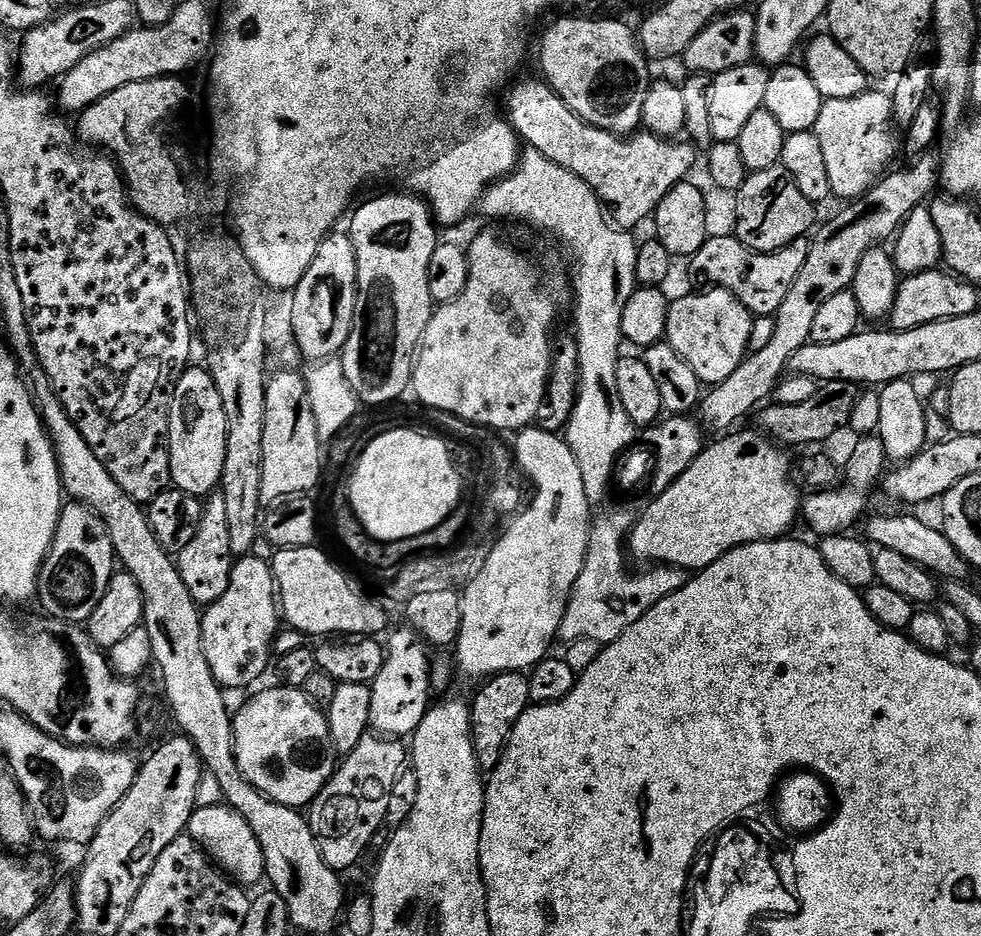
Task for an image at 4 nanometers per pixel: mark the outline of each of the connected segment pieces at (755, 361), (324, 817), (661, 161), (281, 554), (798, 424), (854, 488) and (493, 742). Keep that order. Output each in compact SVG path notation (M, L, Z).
M932 155L915 157L911 161L912 166L901 172L889 171L865 196L841 207L844 209L833 220L826 221L824 225L821 223L815 229L808 245L806 263L802 265L798 278L794 278L790 294L786 294L782 306L778 306L776 311L774 334L770 343L745 358L738 370L726 378L726 382L711 385L703 393L698 405L698 420L705 433L731 433L739 425L736 424L739 420L746 419L752 411L755 413L771 397L772 391L780 385L788 372L790 358L794 358L802 346L810 343L810 330L814 326L818 309L829 298L834 298L834 294L849 291L854 282L854 274L858 274L858 262L862 262L870 249L891 241L905 218L933 195L932 187L935 189L940 182L940 156Z
M379 734L364 736L362 742L339 761L328 785L312 801L307 813L308 825L312 827L326 866L335 872L344 874L347 868L354 867L371 846L376 831L383 826L392 804L392 787L410 760L409 749L400 744L403 743L399 739Z
M543 79L524 80L521 84L513 83L507 89L508 92L508 112L506 111L506 119L512 125L517 136L527 147L538 150L538 154L546 154L546 158L550 158L550 162L558 162L558 166L562 166L562 170L570 170L570 174L578 174L578 178L582 178L582 182L586 182L586 186L590 186L590 190L594 190L594 194L600 199L600 203L604 205L605 209L610 213L611 221L615 227L623 231L633 231L641 220L650 218L656 215L656 208L662 202L662 198L666 198L666 194L670 194L670 190L676 184L685 183L689 179L688 176L692 172L692 167L696 164L696 155L698 149L695 144L691 142L683 142L684 144L676 144L680 142L673 142L672 140L664 140L661 136L655 136L653 132L646 132L643 130L637 131L630 136L615 136L613 132L600 130L598 126L590 126L586 122L582 122L582 118L578 118L578 114L574 114L574 110L570 110L570 106L566 106L566 102L562 102L562 98L558 98L555 90L549 86Z
M320 546L281 548L270 563L276 578L283 623L285 620L294 631L305 632L308 636L324 636L320 638L336 638L339 632L345 632L348 638L376 638L389 631L383 606L359 596L351 582L340 573L339 566L328 561Z
M847 380L821 383L816 389L814 398L809 398L798 406L769 403L759 413L759 416L761 415L759 431L769 440L788 450L793 450L792 448L798 447L799 444L820 444L823 440L830 439L839 428L842 430L848 428L848 419L856 405L857 395L857 385L850 384Z
M878 436L861 437L857 439L854 448L850 452L850 456L846 462L845 468L842 468L846 472L846 478L840 485L834 486L830 489L823 489L814 493L811 493L810 497L806 496L802 504L802 516L806 518L809 526L818 533L819 537L826 537L831 535L839 535L841 532L849 531L850 526L854 525L863 514L867 504L868 498L876 485L883 479L885 475L888 459L885 454L884 443L881 442Z
M499 672L497 676L485 679L480 686L480 693L470 700L472 745L478 766L490 774L502 758L508 744L508 735L514 730L518 718L522 718L522 714L530 706L530 682L523 672Z

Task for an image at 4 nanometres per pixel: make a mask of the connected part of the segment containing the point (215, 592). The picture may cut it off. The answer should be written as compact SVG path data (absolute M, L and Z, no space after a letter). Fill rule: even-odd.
M218 494L207 501L200 525L194 538L190 538L190 546L175 557L175 562L176 569L182 574L182 582L186 582L186 590L190 590L190 598L194 598L196 604L207 606L226 594L234 557L230 550L230 526L226 523L226 502Z

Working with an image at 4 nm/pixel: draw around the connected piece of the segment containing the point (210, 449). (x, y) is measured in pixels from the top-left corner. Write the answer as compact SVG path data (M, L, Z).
M190 366L178 382L170 410L168 449L172 484L179 491L197 498L208 498L219 489L222 465L226 463L226 409L222 406L222 394L218 394L212 373L207 367Z

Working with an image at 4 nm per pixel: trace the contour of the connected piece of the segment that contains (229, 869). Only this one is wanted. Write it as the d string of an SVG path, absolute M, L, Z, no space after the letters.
M225 804L198 806L187 826L187 833L201 847L205 855L235 883L242 886L265 879L265 855L250 824L237 811Z

